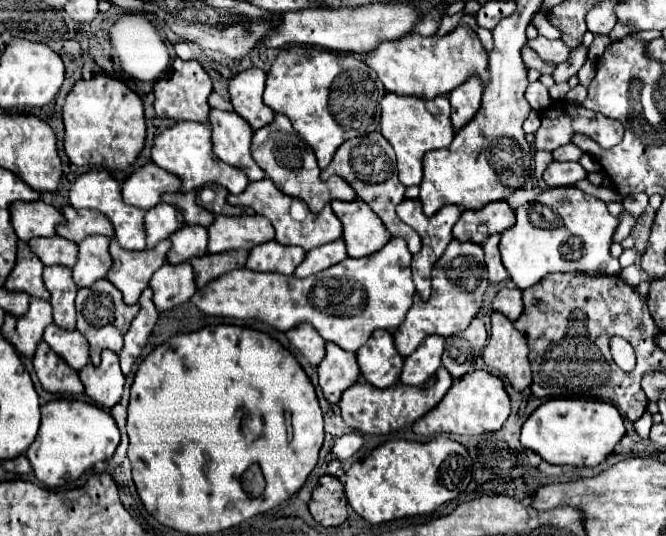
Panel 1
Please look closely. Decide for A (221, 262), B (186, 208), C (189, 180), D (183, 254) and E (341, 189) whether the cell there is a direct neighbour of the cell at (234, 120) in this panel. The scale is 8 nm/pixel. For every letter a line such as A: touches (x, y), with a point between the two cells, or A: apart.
A: apart
B: apart
C: touches (221, 159)
D: apart
E: touches (254, 159)

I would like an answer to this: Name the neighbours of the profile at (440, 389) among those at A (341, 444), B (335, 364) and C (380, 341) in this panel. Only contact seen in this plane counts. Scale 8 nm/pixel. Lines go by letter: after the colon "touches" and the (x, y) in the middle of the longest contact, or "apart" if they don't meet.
A: touches (357, 431)
B: touches (346, 389)
C: touches (379, 387)

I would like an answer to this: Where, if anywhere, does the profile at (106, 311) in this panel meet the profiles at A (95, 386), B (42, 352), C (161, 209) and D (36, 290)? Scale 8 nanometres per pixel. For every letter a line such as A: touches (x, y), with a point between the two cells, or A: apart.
A: touches (100, 356)
B: apart
C: apart
D: apart

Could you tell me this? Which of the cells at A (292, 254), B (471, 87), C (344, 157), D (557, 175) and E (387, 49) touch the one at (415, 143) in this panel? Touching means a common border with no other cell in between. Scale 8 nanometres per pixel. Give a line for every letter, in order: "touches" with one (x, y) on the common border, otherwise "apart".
A: apart
B: touches (450, 113)
C: touches (395, 157)
D: apart
E: touches (416, 95)

